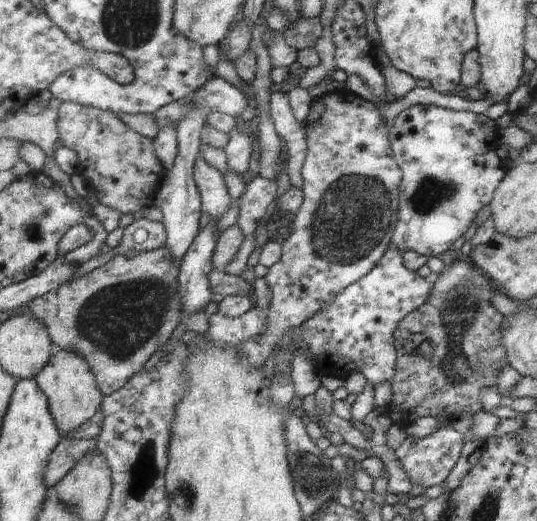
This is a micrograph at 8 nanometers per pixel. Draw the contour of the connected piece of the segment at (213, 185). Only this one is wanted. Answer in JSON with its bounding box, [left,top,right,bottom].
[193,158,234,220]

